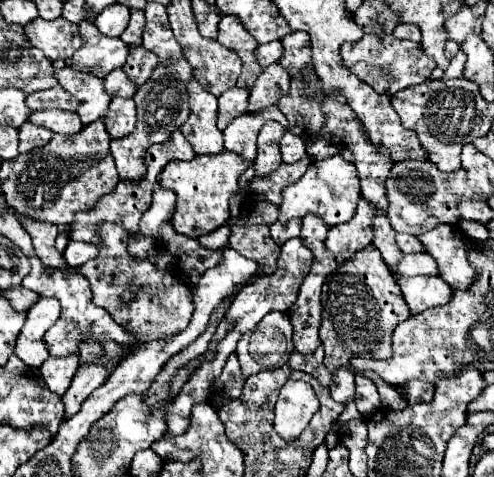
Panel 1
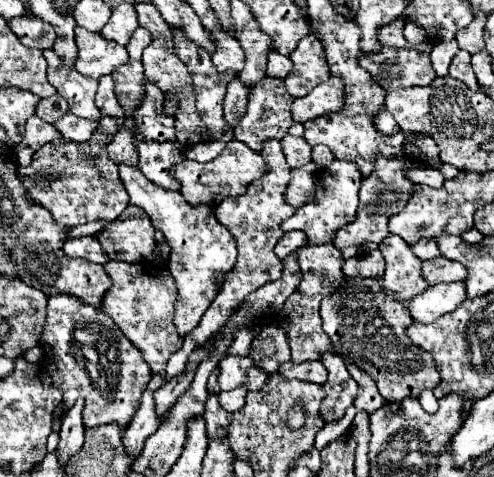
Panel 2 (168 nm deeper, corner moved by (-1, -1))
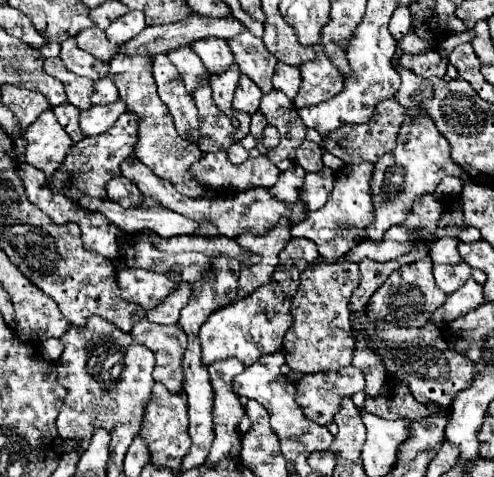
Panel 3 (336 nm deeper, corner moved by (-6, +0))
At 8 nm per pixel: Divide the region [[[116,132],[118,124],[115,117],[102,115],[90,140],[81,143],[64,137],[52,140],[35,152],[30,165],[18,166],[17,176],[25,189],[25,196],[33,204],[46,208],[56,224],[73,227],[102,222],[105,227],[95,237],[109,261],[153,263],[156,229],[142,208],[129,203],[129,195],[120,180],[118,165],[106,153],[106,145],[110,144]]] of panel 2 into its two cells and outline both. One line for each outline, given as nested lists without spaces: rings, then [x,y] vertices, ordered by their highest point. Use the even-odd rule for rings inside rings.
[[[102,115],[96,131],[87,142],[72,142],[59,137],[39,148],[30,165],[19,165],[17,169],[25,196],[33,204],[46,208],[54,222],[62,227],[97,221],[103,225],[113,223],[125,212],[129,203],[129,195],[120,180],[118,165],[106,153],[106,145],[110,144],[116,132],[118,124],[115,117]]]
[[[128,203],[125,212],[113,223],[105,225],[95,237],[109,261],[149,264],[155,262],[155,232],[146,212]]]

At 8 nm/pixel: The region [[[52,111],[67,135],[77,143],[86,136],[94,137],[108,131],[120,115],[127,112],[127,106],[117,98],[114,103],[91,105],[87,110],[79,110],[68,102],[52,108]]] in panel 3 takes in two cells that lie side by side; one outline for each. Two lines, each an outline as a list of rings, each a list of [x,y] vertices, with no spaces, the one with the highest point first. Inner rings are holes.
[[[121,98],[109,105],[91,105],[87,110],[80,110],[80,131],[88,137],[101,135],[125,112],[127,106]]]
[[[68,102],[59,105],[59,107],[52,108],[52,111],[61,127],[63,127],[74,143],[86,138],[86,135],[80,131],[79,109],[75,108],[75,106],[72,106]]]

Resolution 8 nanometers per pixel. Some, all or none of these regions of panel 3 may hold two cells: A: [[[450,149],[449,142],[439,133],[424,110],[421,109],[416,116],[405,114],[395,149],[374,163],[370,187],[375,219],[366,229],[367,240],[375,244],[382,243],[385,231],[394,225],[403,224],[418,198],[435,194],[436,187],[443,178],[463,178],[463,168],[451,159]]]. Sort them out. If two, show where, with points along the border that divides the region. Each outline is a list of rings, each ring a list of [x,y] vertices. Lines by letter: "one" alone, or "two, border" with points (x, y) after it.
A: one

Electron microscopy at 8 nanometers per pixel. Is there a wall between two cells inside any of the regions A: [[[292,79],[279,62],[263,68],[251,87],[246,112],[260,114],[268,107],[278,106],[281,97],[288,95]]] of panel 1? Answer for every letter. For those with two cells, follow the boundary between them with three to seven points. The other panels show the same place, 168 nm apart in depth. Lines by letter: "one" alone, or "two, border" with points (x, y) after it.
A: one

